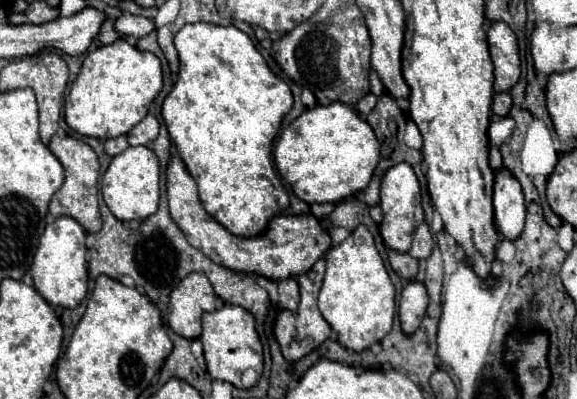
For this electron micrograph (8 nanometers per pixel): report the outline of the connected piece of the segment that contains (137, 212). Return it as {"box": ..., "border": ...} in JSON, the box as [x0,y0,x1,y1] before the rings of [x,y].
{"box":[101,147,159,221],"border":[[[129,147],[111,159],[111,165],[101,179],[103,201],[119,221],[147,219],[157,211],[159,205],[159,173],[159,159],[149,147]]]}

